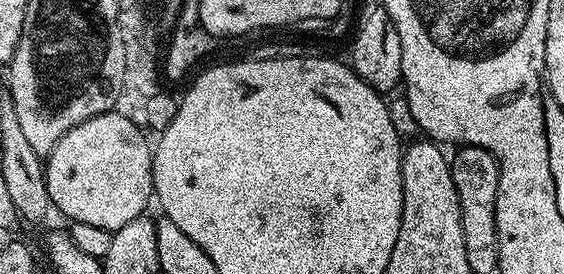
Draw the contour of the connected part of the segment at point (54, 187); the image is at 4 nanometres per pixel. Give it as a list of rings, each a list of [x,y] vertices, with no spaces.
[[[115,111],[103,113],[102,115],[94,115],[94,119],[86,119],[86,123],[78,123],[78,127],[66,131],[66,135],[62,135],[62,139],[58,139],[54,151],[47,154],[46,164],[44,166],[44,178],[46,179],[48,194],[58,213],[61,213],[64,217],[68,217],[67,220],[69,222],[90,223],[94,227],[102,227],[103,229],[113,231],[126,227],[126,223],[130,223],[134,219],[145,216],[147,209],[144,208],[147,207],[148,200],[151,202],[154,197],[154,190],[152,188],[152,155],[154,149],[150,141],[148,145],[147,139],[144,138],[144,133],[145,130],[141,126],[130,123],[130,119],[126,119],[122,114]]]

